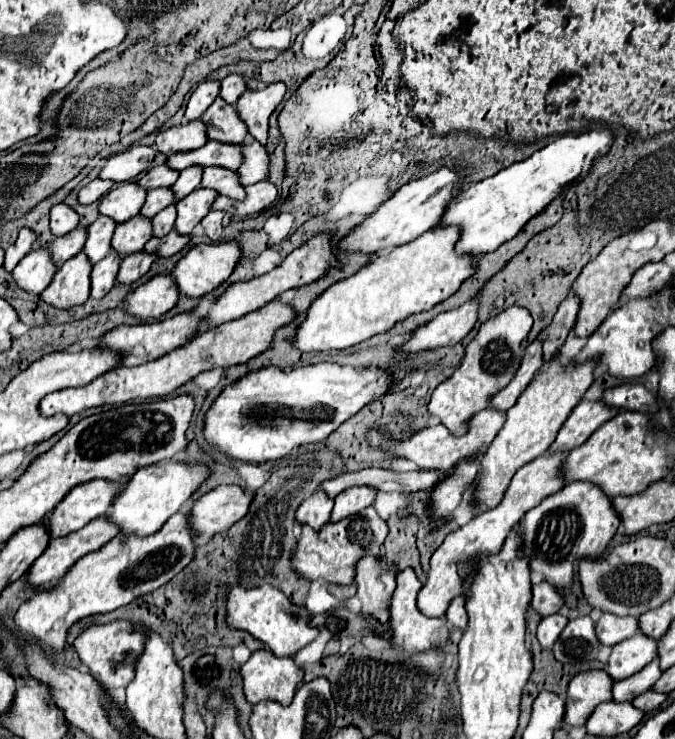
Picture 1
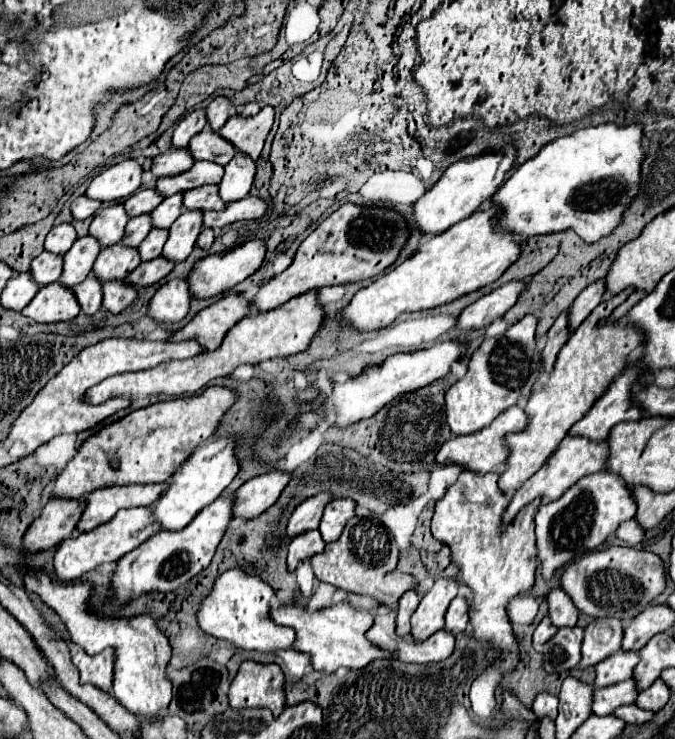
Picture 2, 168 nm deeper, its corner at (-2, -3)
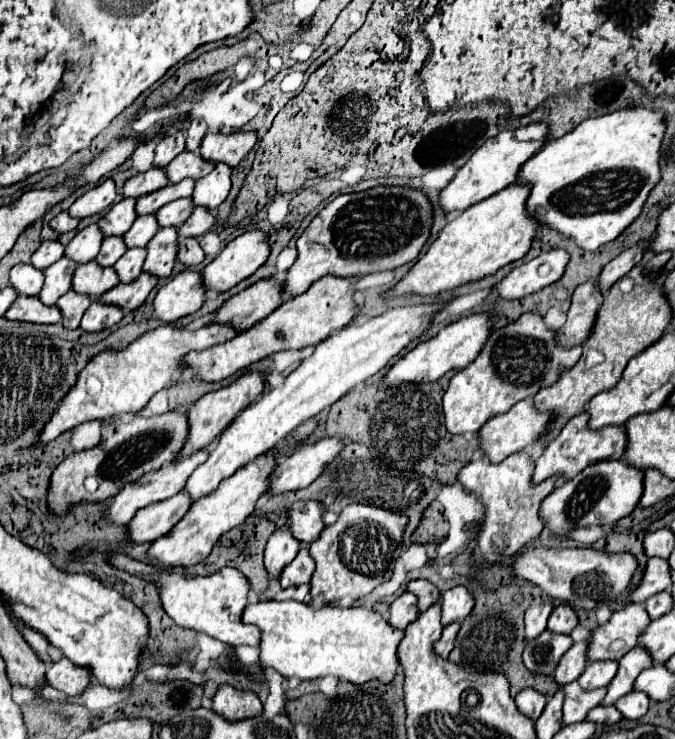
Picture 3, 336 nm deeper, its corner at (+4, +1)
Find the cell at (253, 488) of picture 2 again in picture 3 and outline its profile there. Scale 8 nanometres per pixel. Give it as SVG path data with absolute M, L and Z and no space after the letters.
M324 437L316 443L304 445L304 449L294 451L290 457L282 459L278 469L274 471L270 493L286 493L308 487L338 457L344 445L344 437Z

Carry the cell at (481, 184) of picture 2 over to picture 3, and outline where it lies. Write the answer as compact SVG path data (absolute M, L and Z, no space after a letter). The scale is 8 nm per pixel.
M530 123L526 127L518 127L514 131L502 131L494 139L486 141L472 157L470 161L460 167L458 175L448 183L448 187L442 189L440 193L440 205L446 213L460 213L466 207L480 203L488 199L490 195L502 191L504 187L512 185L518 179L520 167L540 151L548 135L548 125L546 123Z

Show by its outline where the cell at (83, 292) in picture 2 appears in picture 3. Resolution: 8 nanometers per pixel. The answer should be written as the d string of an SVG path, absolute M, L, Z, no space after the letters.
M68 291L58 303L56 307L60 309L62 313L62 325L66 329L76 329L80 325L80 319L82 319L82 313L88 309L90 305L90 297L86 295L78 295L74 291Z

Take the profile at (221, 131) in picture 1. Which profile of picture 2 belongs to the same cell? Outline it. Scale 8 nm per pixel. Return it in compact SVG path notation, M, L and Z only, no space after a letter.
M202 129L196 133L188 147L196 161L214 161L218 165L226 165L236 155L236 147L228 145L228 141L224 141L220 133L212 133L212 129Z

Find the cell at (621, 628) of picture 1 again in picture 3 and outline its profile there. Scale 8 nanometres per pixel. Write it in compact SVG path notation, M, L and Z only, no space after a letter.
M580 641L580 643L574 643L570 651L564 653L562 661L558 663L558 669L554 669L552 673L558 689L576 681L582 675L584 667L586 667L586 641Z

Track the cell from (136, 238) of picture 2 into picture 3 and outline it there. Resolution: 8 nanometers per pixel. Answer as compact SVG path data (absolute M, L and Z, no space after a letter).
M108 237L102 241L102 249L96 257L96 263L102 267L112 267L126 251L126 245L122 241L122 237Z

